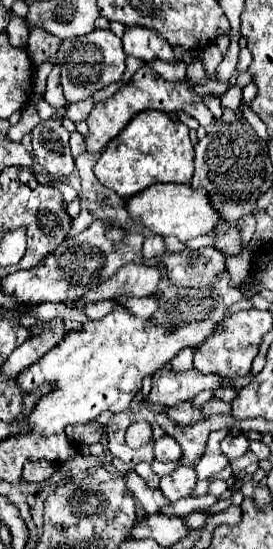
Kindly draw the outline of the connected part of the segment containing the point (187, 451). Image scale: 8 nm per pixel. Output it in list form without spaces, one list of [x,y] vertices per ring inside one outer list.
[[[158,413],[156,423],[180,443],[182,459],[178,461],[178,465],[196,465],[204,455],[208,435],[216,429],[222,429],[222,427],[234,427],[234,423],[238,423],[238,421],[232,419],[230,415],[212,415],[206,421],[182,427],[182,425],[170,421],[166,417],[166,413]]]

